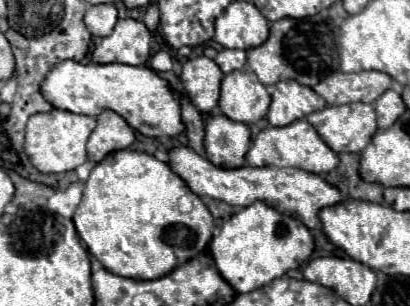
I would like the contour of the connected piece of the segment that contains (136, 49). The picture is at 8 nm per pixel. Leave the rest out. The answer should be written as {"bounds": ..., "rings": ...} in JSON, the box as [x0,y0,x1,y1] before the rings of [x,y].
{"bounds":[91,18,151,66],"rings":[[[133,18],[117,20],[113,34],[95,44],[91,58],[97,64],[143,66],[151,58],[151,34],[143,22]]]}

